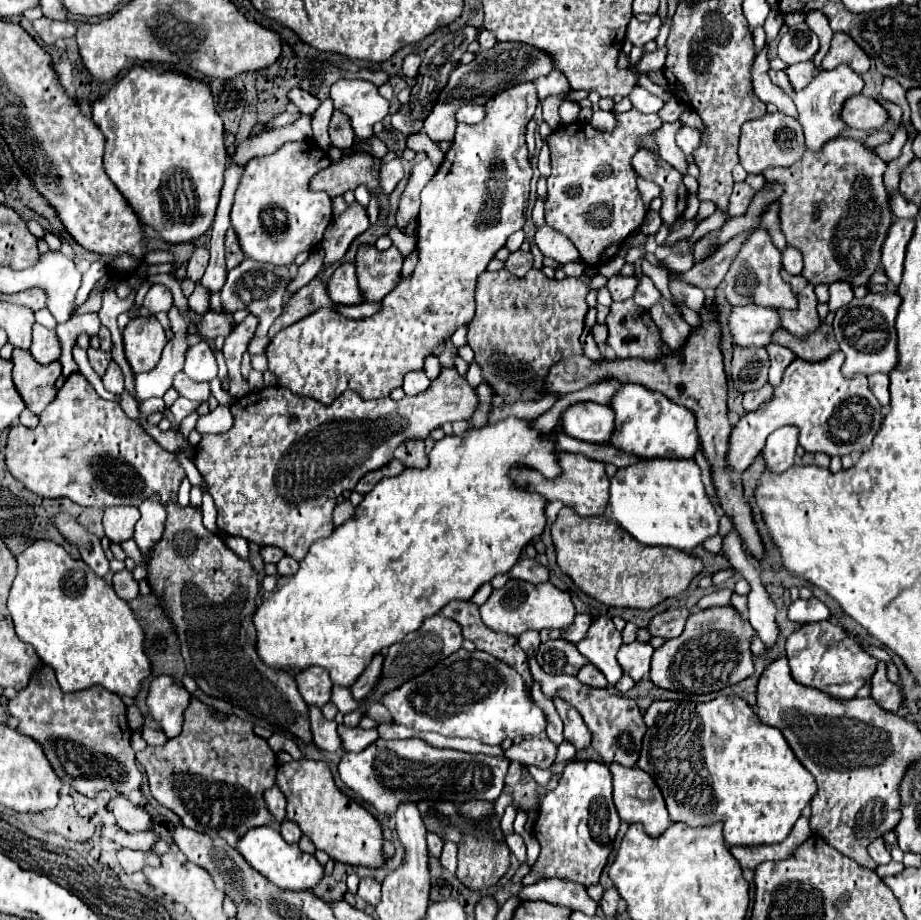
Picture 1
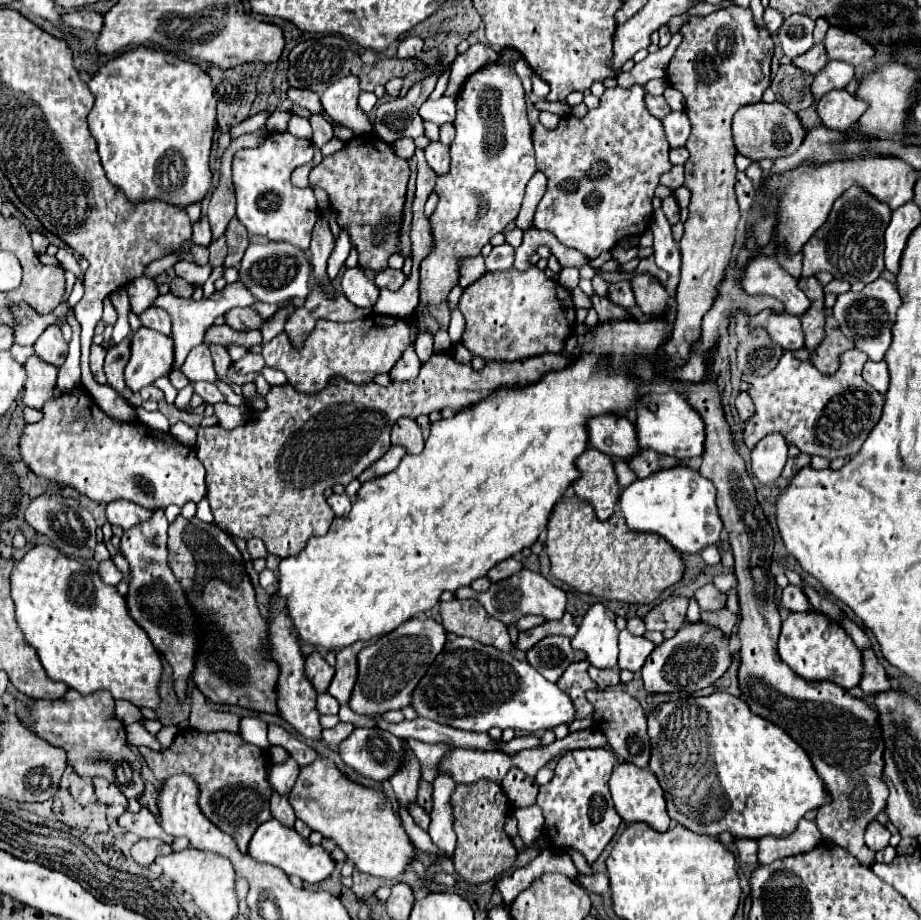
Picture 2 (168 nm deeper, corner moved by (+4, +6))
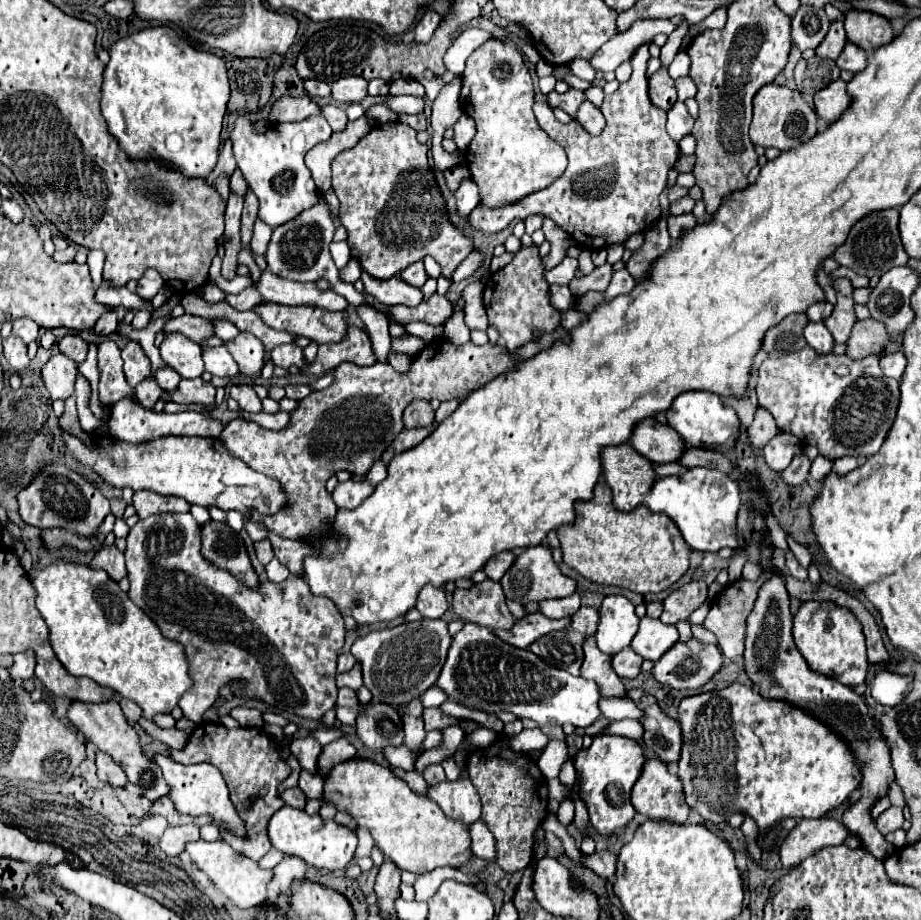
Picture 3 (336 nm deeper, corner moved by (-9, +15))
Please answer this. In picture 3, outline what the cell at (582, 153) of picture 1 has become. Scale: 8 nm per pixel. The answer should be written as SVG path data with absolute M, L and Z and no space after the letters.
M643 43L631 57L631 79L621 83L615 93L605 95L603 115L607 125L597 137L589 135L575 121L567 125L559 123L547 103L535 103L533 113L539 127L543 127L569 157L567 171L549 187L523 197L523 201L501 205L499 209L477 205L469 215L471 225L491 235L505 229L513 219L525 219L537 213L553 219L579 245L601 249L611 243L625 243L627 237L655 223L661 215L659 193L667 185L669 169L679 159L679 147L665 131L667 113L655 107L647 95L647 61L649 43Z

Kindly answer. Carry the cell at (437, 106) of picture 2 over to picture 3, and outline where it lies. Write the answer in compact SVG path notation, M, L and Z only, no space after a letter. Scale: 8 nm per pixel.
M403 95L403 97L387 97L385 105L395 111L395 113L421 113L425 103L421 97L413 97L413 95Z

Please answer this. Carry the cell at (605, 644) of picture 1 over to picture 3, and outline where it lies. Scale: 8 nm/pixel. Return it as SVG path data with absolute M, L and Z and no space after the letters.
M607 595L599 609L601 621L595 633L597 645L603 653L617 653L629 647L637 633L639 617L635 615L635 605L623 595Z

